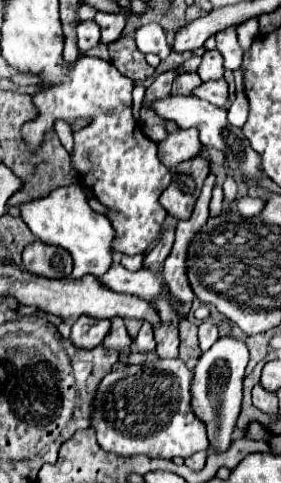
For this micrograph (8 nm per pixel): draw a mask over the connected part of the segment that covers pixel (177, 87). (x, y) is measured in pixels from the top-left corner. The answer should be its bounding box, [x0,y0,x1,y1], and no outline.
[172,73,202,95]

